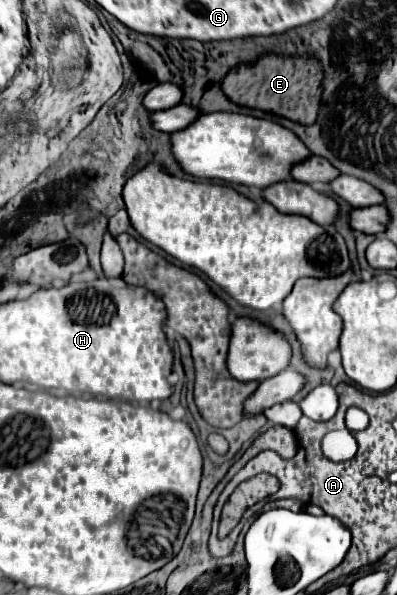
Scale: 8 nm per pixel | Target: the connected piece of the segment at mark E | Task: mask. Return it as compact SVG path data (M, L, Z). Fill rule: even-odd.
M265 55L255 65L239 65L223 79L225 95L249 109L259 109L265 113L273 113L285 117L289 121L297 121L303 125L311 125L317 117L319 97L321 97L321 71L313 59L289 59L279 55Z

